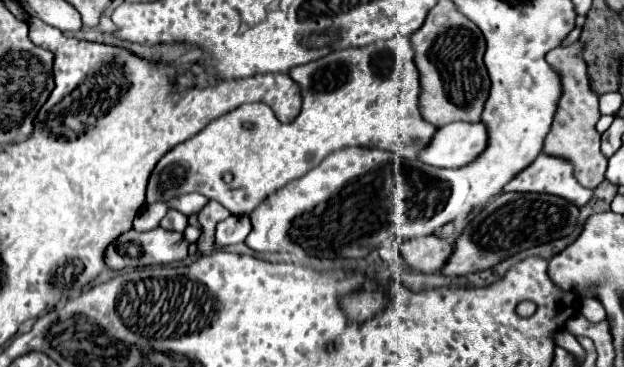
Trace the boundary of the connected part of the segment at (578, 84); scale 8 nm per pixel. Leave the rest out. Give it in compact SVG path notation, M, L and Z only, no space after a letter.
M574 41L566 47L556 47L546 55L546 61L552 63L562 75L564 93L562 93L552 129L544 141L544 153L570 159L574 165L574 177L578 179L578 183L588 189L596 189L604 181L608 159L600 151L600 133L596 131L596 121L600 117L598 95L592 93L582 51L584 51L584 45L580 41Z

